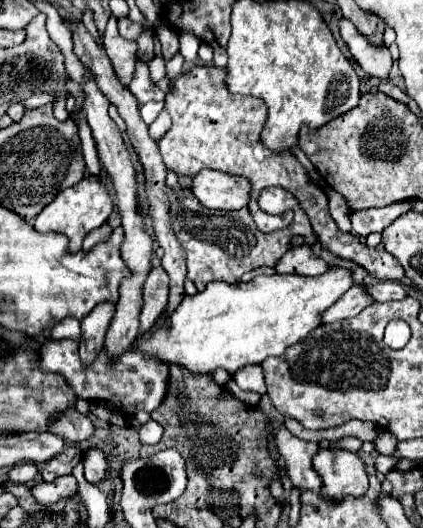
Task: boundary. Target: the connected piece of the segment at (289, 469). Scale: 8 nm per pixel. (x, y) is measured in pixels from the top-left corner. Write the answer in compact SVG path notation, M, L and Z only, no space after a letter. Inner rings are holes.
M285 425L273 431L273 439L279 455L285 461L283 471L291 483L291 489L297 489L299 493L311 491L319 495L321 477L317 477L317 471L311 465L311 459L319 451L319 445L295 437Z

